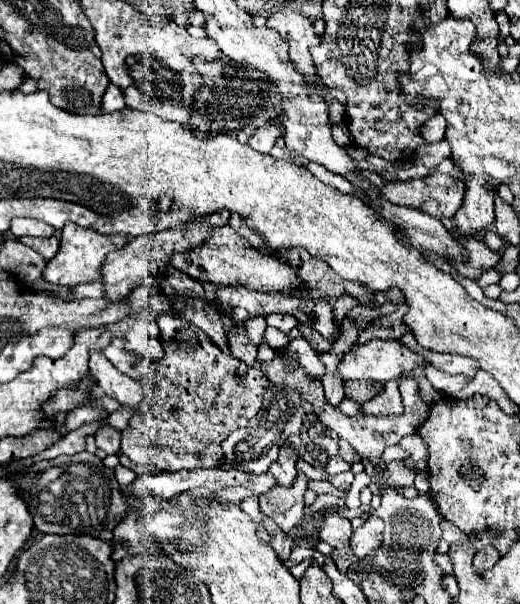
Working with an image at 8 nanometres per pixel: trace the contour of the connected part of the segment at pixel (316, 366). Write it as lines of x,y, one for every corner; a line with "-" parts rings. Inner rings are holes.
305,337
291,339
289,345
287,345
285,349
279,349
279,351
281,351
281,353
291,353
313,379
323,379
323,375
325,375
325,365
323,365
321,359
319,359
321,353
311,347
309,339
305,339

